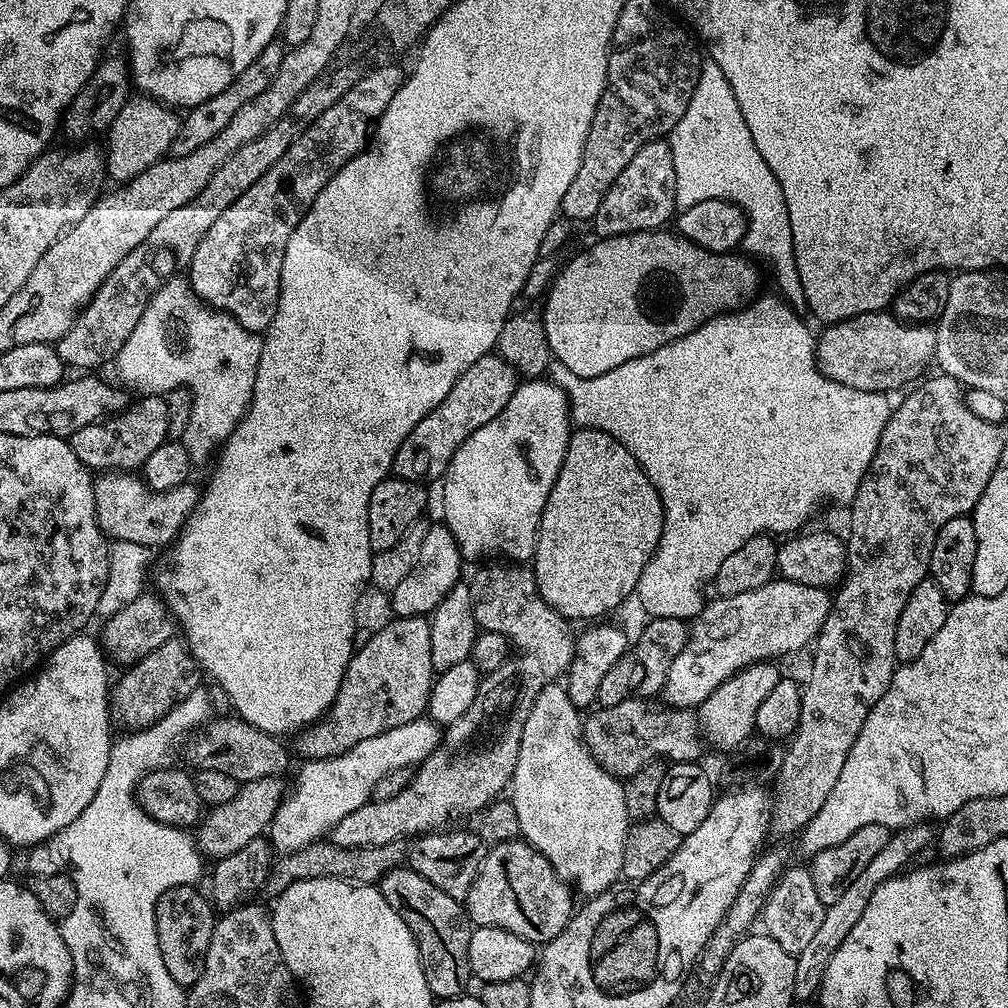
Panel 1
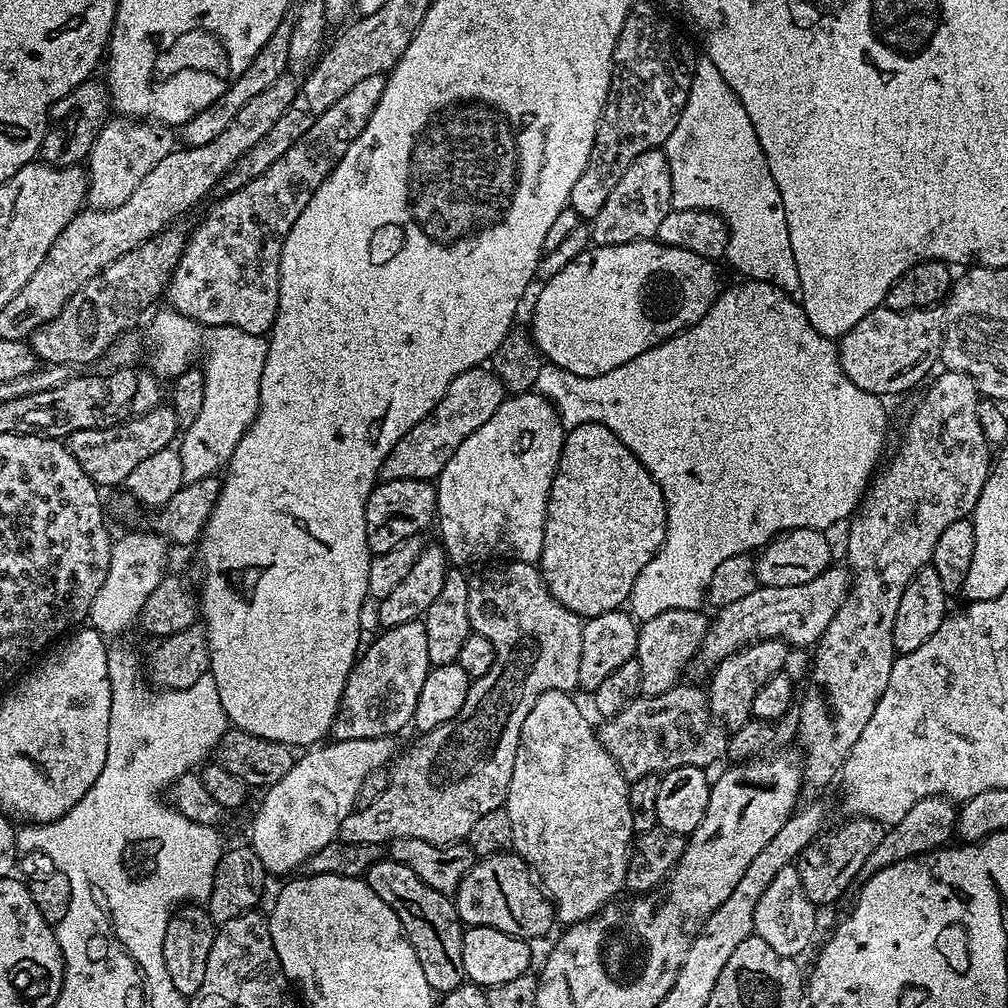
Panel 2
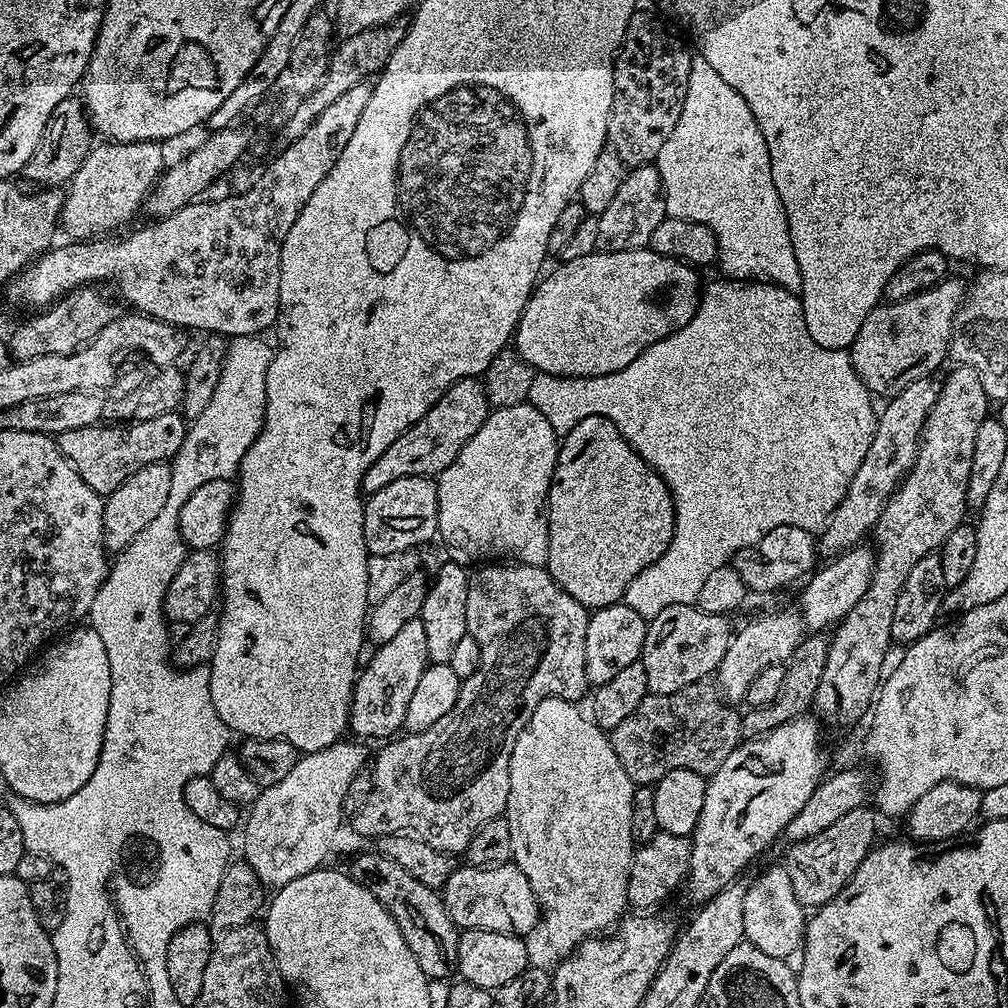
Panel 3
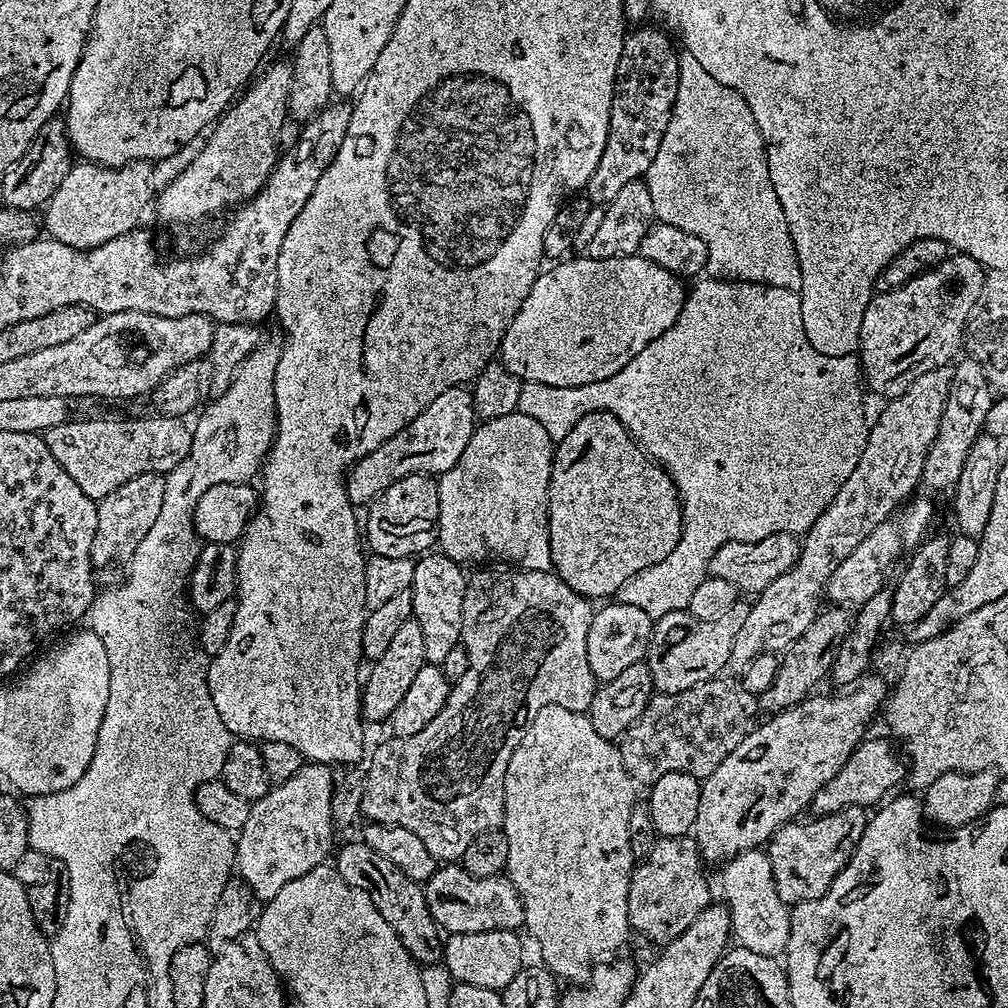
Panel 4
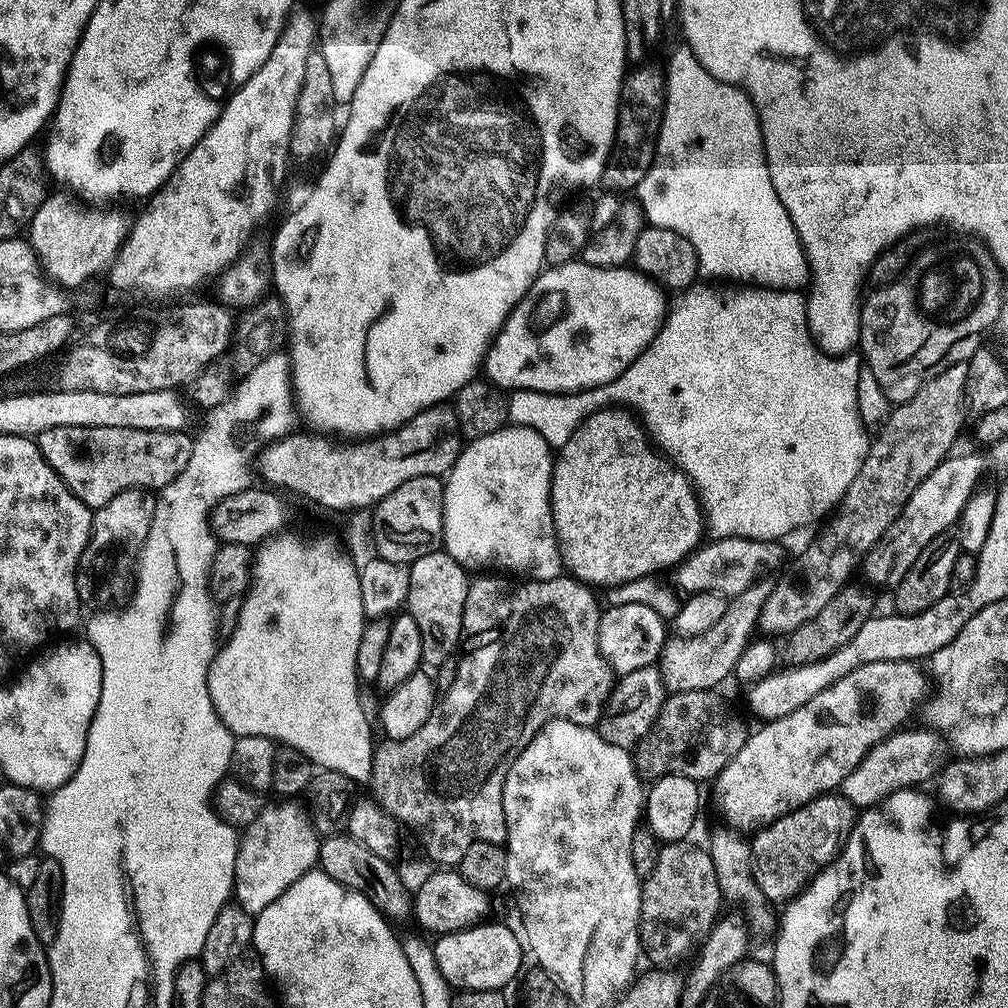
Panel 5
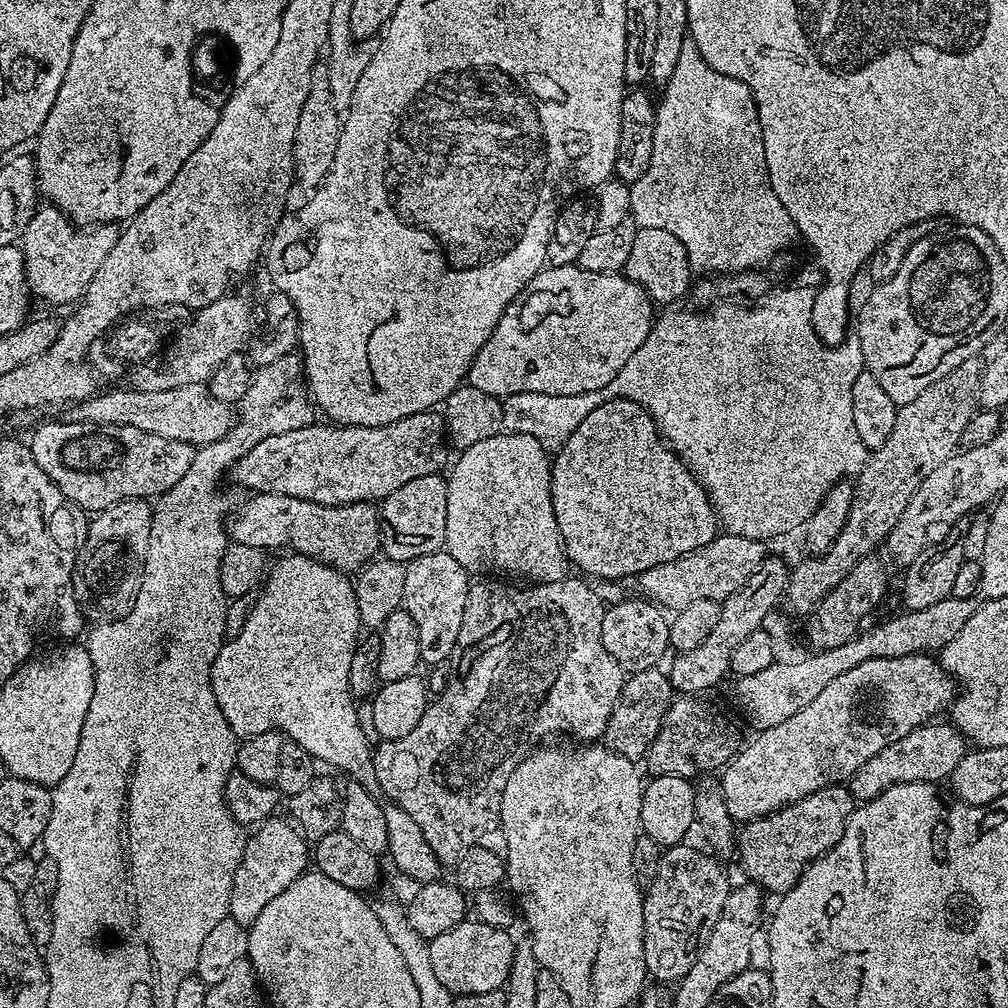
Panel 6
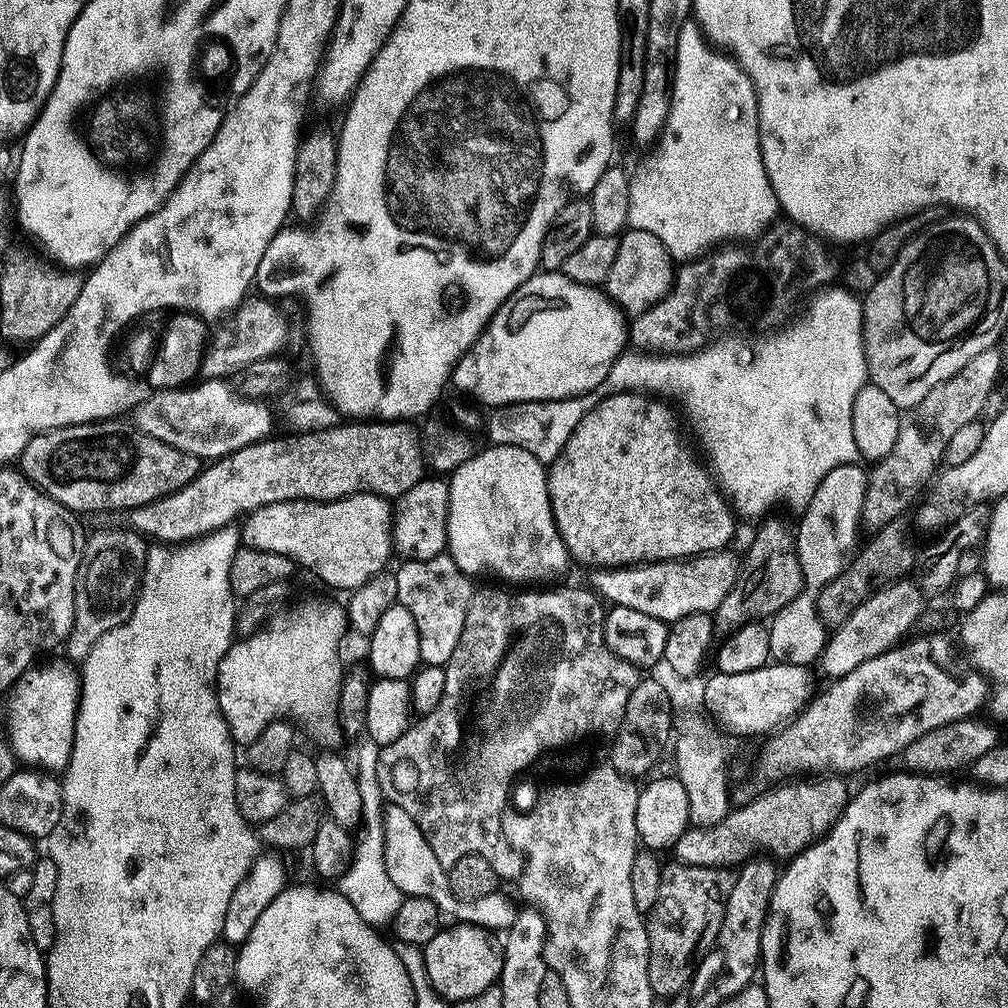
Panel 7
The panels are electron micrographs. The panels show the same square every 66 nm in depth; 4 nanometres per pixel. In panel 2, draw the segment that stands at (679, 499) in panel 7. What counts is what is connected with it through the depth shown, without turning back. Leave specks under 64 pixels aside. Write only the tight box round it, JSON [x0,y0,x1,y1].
[538,424,666,618]

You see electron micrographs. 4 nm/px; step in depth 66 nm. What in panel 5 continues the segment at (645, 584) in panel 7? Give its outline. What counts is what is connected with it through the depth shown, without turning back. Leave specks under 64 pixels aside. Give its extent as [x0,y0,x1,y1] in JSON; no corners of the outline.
[677,536,784,598]

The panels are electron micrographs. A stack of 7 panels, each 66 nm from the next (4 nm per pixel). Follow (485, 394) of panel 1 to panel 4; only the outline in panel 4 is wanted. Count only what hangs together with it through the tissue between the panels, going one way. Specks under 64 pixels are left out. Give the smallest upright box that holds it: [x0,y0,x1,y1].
[348,386,478,506]

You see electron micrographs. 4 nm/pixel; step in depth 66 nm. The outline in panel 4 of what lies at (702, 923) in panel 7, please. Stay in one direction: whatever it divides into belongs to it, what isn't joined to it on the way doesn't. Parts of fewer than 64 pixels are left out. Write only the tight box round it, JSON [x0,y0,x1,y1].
[628,835,713,946]

